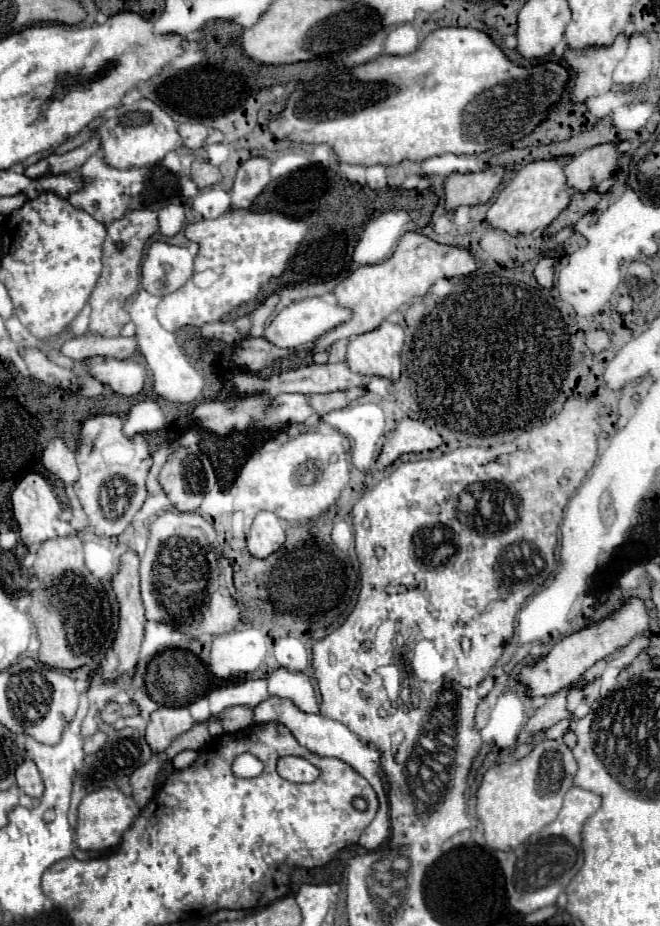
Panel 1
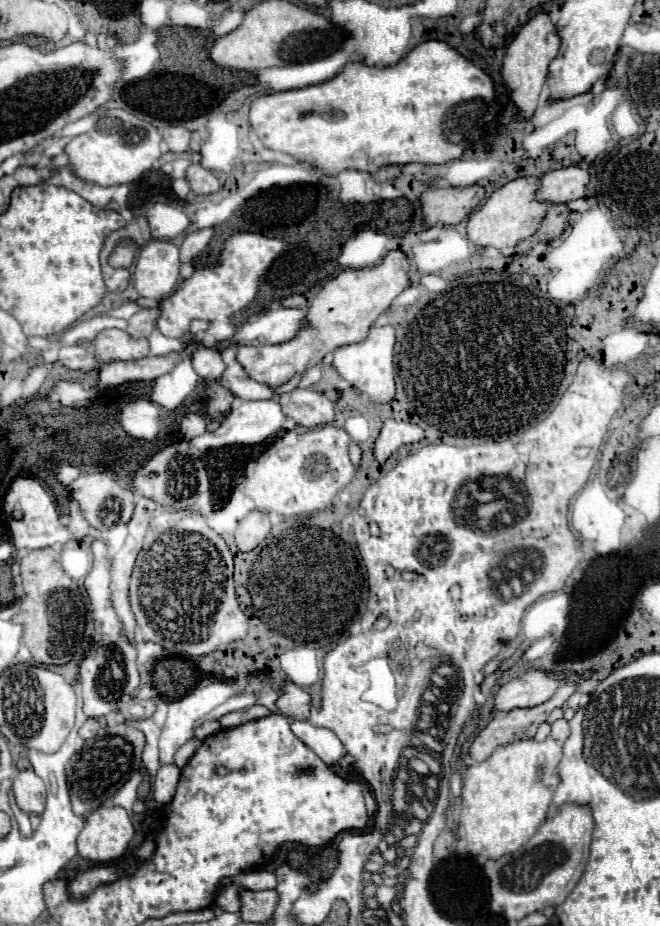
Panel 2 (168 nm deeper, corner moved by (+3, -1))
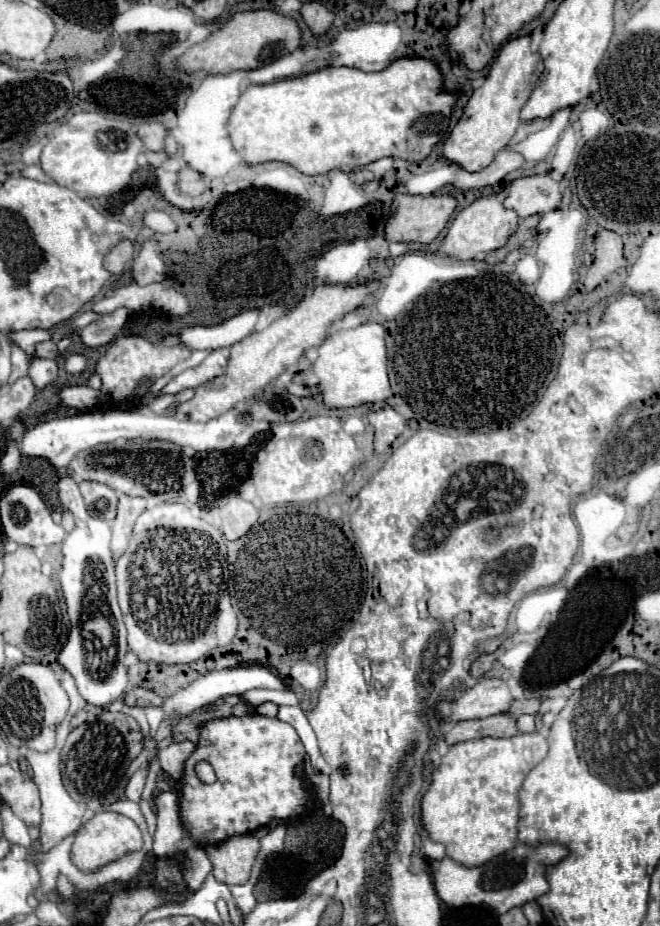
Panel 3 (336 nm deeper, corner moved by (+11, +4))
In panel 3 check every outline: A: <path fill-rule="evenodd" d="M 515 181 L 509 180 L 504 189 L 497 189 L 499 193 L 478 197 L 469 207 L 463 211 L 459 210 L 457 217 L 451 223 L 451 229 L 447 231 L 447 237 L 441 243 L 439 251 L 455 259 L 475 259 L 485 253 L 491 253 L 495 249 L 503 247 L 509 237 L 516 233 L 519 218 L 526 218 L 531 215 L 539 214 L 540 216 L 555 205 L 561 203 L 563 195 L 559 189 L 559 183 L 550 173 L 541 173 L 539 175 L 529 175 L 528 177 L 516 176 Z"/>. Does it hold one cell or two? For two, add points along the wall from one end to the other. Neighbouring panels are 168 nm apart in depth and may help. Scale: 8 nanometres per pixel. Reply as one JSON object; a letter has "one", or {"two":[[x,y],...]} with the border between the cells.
{"A":{"two":[[503,189],[503,204],[513,209],[520,216]]}}

